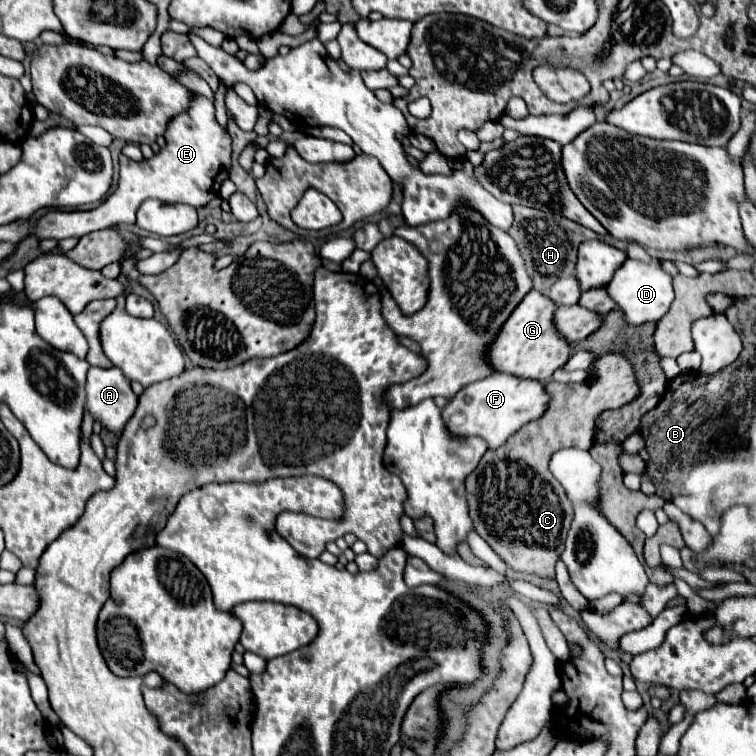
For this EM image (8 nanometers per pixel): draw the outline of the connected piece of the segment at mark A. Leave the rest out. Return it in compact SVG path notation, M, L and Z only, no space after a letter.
M90 367L86 393L88 413L92 419L98 421L106 431L122 433L138 405L138 397L122 371L118 371L118 367Z

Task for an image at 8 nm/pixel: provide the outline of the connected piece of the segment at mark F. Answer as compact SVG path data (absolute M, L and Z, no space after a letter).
M496 373L492 377L486 377L482 381L470 383L464 387L452 401L448 401L446 409L442 411L442 417L446 421L446 427L454 435L480 435L488 441L490 449L500 447L514 431L524 427L526 423L540 419L540 415L550 405L550 395L544 389L542 381L532 379L518 379L516 375L502 375Z

